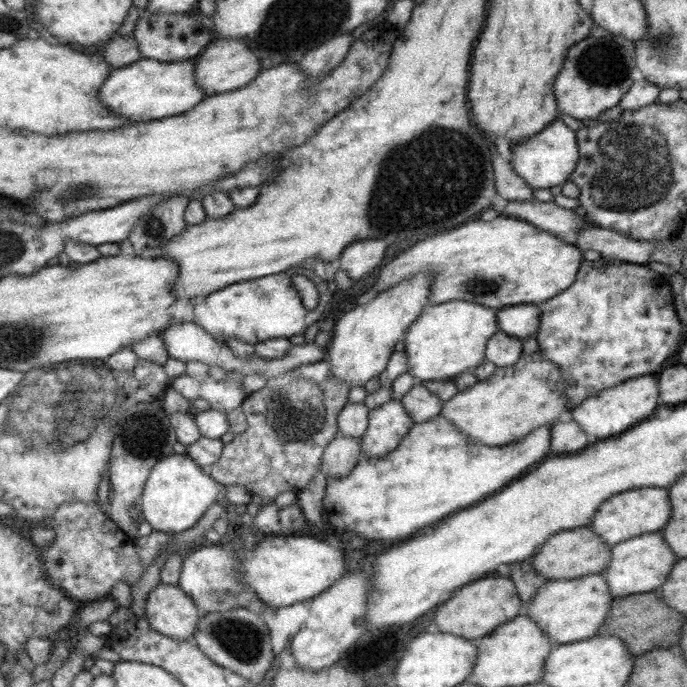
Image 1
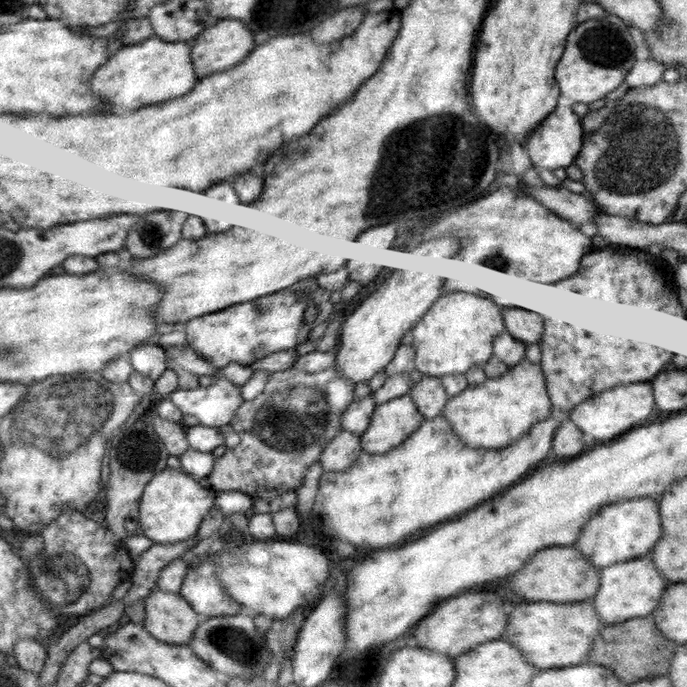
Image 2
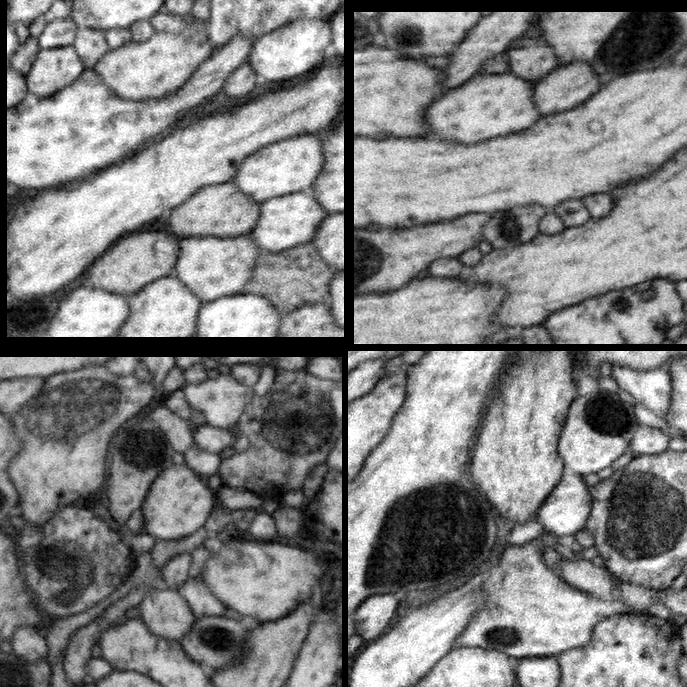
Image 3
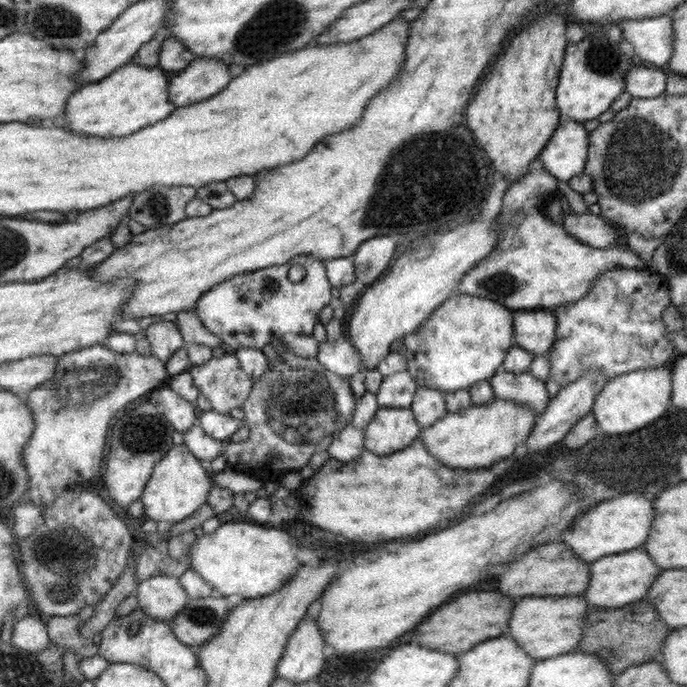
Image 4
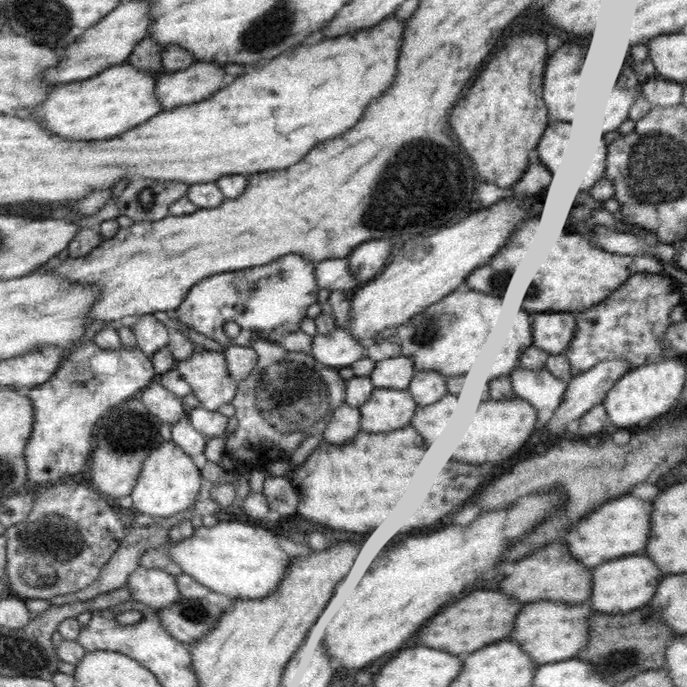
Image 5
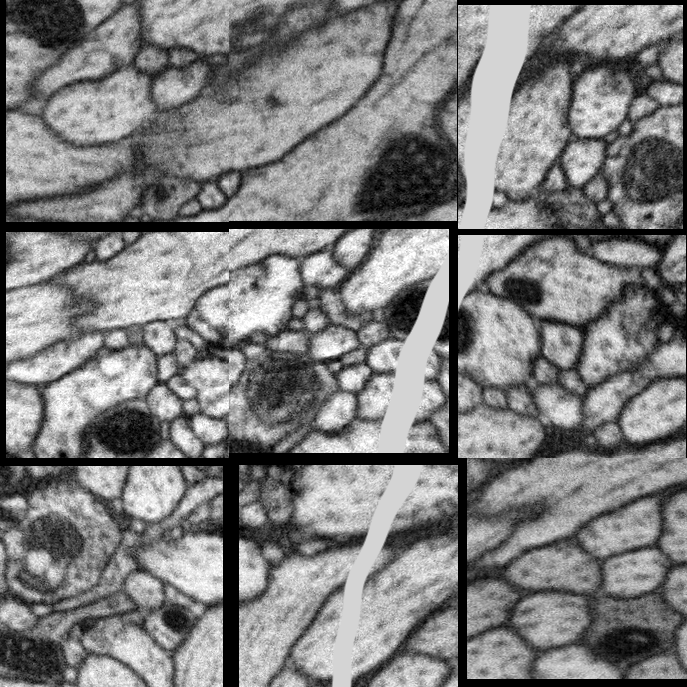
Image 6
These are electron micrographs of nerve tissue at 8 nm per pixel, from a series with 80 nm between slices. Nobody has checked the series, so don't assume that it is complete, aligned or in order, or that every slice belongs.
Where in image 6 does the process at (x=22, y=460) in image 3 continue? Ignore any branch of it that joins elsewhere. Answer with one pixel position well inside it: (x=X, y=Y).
(x=108, y=377)

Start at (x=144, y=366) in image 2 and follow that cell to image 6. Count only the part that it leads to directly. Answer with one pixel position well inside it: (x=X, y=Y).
(x=158, y=337)

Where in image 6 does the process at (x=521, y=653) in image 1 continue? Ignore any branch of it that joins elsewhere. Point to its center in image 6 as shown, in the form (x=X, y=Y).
(x=494, y=662)

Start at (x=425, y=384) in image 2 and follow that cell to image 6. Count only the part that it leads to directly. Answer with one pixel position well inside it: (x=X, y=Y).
(x=463, y=393)

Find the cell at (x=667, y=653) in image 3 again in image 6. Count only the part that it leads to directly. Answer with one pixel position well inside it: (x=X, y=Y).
(x=626, y=332)

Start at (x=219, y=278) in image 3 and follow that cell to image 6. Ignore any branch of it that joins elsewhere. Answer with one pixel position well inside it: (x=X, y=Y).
(x=551, y=618)

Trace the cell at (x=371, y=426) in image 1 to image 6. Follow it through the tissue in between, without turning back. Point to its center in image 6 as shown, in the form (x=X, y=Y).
(x=383, y=395)

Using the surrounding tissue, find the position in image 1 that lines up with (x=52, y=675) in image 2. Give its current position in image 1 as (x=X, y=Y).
(x=56, y=661)

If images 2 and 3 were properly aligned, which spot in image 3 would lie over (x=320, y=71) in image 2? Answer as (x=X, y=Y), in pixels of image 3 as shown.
(x=673, y=104)

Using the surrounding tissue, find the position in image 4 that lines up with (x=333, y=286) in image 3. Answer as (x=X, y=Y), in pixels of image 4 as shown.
(x=675, y=641)

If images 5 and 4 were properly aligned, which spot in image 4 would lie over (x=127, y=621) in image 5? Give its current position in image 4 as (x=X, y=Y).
(x=135, y=630)

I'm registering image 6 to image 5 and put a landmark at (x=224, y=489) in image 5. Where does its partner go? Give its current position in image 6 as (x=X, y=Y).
(x=209, y=500)

